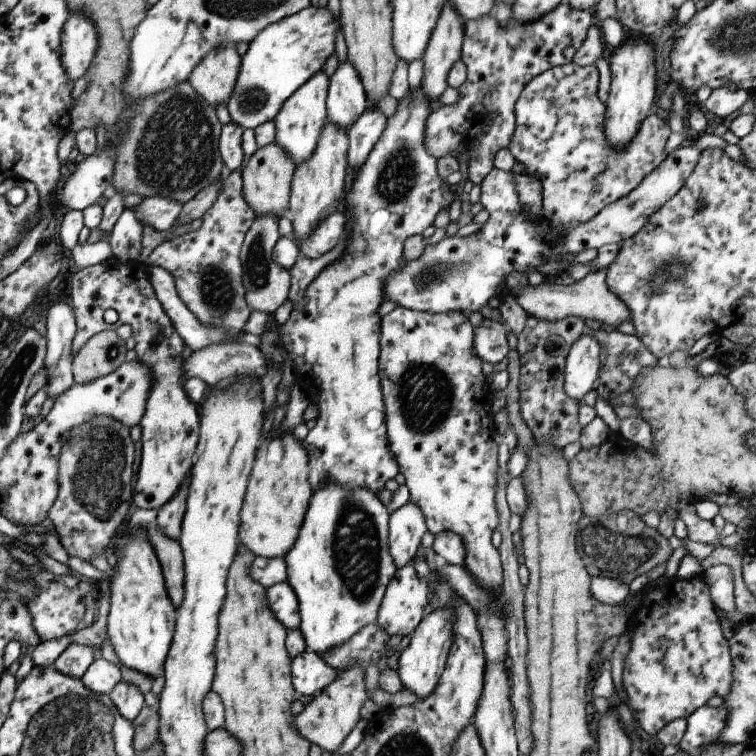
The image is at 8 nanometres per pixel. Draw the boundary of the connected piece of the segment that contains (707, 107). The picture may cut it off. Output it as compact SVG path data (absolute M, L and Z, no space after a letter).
M729 83L712 90L708 98L700 106L704 112L711 114L714 122L718 122L725 116L729 116L731 112L735 112L751 96L746 90Z

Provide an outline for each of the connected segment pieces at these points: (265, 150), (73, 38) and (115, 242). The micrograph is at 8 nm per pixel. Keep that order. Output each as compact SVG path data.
M275 142L256 148L251 154L245 166L240 170L240 177L243 198L255 214L275 215L277 218L286 215L294 165L291 157L286 155L285 149L278 147Z
M79 14L69 16L61 27L60 63L73 82L84 76L95 48L97 34L93 24Z
M124 208L111 227L106 238L112 259L121 262L139 259L141 250L142 224L134 217L134 212Z

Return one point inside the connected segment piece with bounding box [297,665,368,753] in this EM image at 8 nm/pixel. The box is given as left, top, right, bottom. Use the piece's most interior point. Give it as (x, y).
(327, 719)

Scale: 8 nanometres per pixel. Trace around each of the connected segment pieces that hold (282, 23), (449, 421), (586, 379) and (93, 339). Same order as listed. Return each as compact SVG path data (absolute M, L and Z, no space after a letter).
M309 6L268 24L258 32L240 57L232 93L224 102L230 121L244 129L253 129L266 120L273 120L285 100L311 75L323 68L326 58L334 52L337 29L340 29L340 23L333 20L327 8Z
M395 307L389 314L380 318L380 331L378 338L378 377L380 382L380 391L384 404L384 417L386 426L386 435L389 450L394 456L398 466L398 472L403 475L403 484L407 487L409 497L408 502L417 505L422 512L426 529L435 534L441 531L453 532L460 536L465 556L461 566L466 568L471 578L474 578L476 584L487 593L497 593L502 583L502 568L500 565L500 556L498 550L491 543L491 532L495 530L498 518L496 506L494 503L494 484L497 470L497 446L498 438L493 435L493 413L490 413L489 404L492 400L490 392L492 390L489 380L483 378L481 373L481 360L474 353L472 343L472 326L467 317L459 311L447 311L446 313L434 313L431 311L416 311L413 309Z
M579 335L567 350L563 363L563 390L570 399L581 403L583 395L593 390L597 370L599 370L599 344L591 335Z
M114 330L94 334L72 356L71 370L75 384L85 384L111 374L124 360L124 340Z

